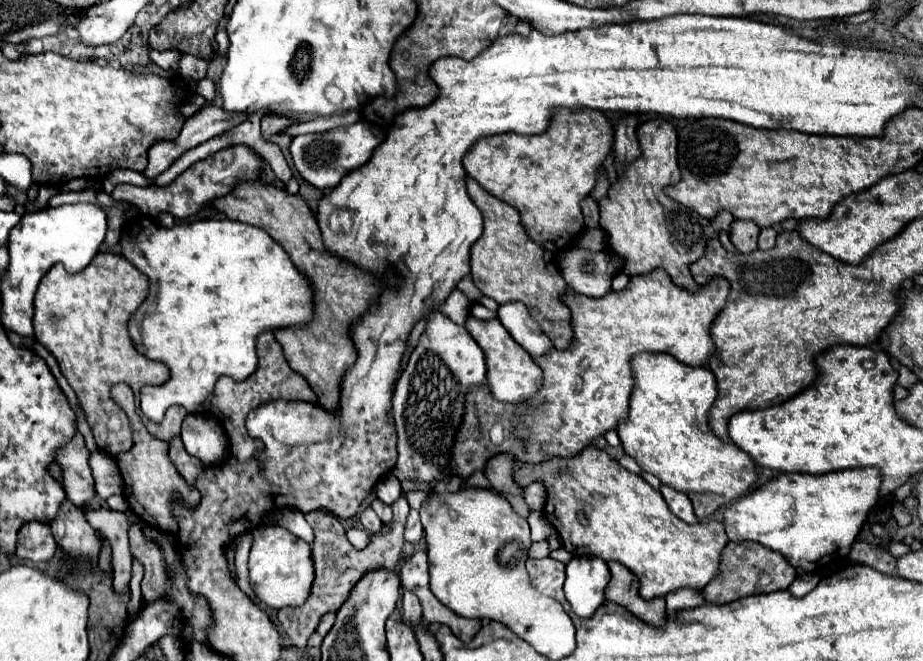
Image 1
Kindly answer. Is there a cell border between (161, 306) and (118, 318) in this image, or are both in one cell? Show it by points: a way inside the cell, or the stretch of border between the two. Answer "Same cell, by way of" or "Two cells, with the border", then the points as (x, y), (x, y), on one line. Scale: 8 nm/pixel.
Two cells, with the border (164, 362), (151, 360), (147, 358), (147, 355), (141, 354), (131, 338), (129, 332), (130, 319), (142, 304)

